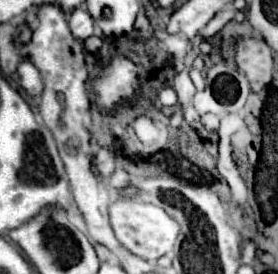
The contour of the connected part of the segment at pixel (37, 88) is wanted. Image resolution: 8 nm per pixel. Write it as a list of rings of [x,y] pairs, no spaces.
[[[23,58],[17,66],[17,74],[19,74],[19,84],[21,88],[31,96],[39,96],[43,92],[43,80],[41,80],[41,74],[39,70],[35,68],[35,64],[27,58]]]

